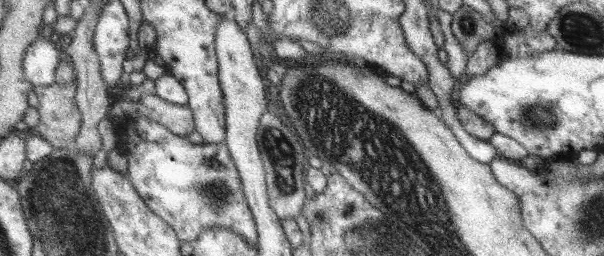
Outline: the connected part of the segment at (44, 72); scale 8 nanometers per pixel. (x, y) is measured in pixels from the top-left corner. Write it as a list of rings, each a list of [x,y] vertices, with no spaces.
[[[41,36],[27,48],[27,54],[24,55],[24,72],[37,87],[54,84],[57,66],[65,59],[62,40],[58,37],[51,39],[60,45],[55,46],[49,38]]]

